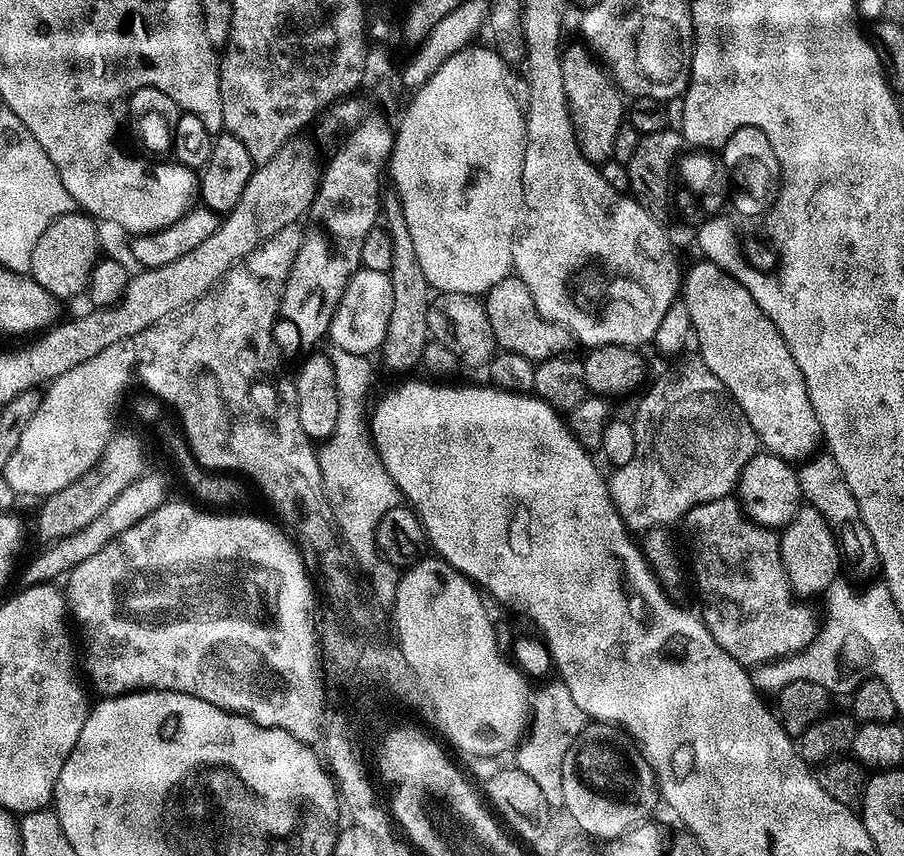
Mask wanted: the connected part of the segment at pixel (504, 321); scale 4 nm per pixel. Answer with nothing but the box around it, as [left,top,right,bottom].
[483,274,570,362]

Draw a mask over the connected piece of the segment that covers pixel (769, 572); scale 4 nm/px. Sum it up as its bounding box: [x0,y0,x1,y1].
[682,496,822,666]

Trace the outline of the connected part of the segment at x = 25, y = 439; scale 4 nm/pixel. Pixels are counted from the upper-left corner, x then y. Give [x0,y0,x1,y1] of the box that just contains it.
[2,339,135,498]

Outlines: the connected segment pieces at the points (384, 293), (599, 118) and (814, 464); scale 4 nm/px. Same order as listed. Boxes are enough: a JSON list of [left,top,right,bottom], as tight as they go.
[[327,268,394,356],[560,43,626,164],[796,454,878,573]]

